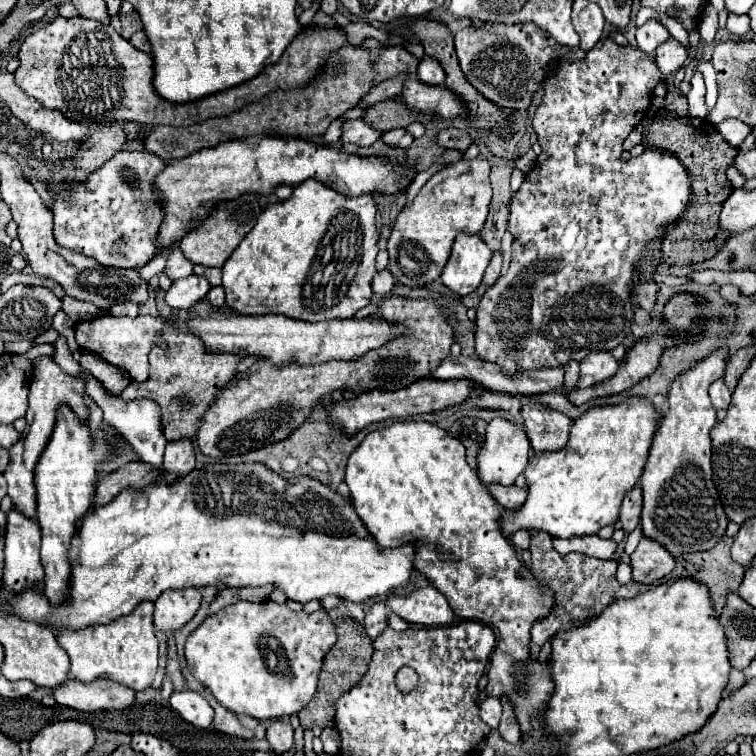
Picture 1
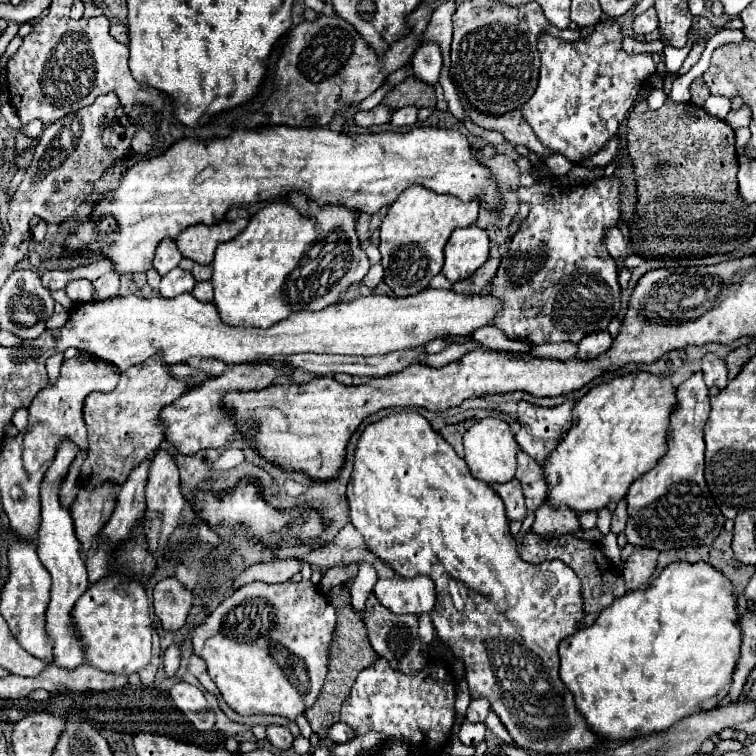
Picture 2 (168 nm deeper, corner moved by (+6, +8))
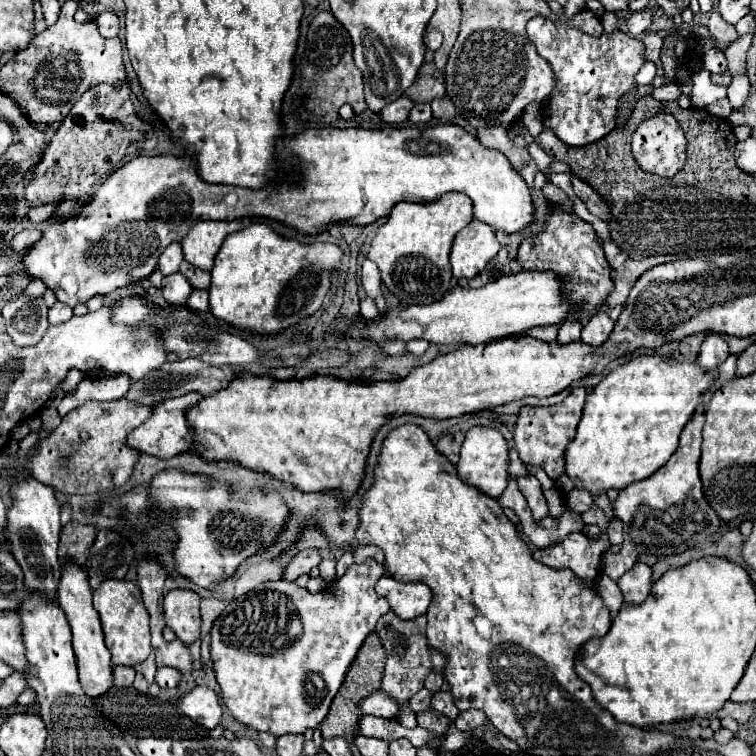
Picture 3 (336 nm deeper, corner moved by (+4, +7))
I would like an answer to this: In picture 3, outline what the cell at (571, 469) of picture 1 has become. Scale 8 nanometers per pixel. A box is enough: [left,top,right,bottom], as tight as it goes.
[566,357,718,497]

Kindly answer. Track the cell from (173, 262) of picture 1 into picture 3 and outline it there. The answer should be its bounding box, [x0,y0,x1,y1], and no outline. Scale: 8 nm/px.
[158,243,184,275]

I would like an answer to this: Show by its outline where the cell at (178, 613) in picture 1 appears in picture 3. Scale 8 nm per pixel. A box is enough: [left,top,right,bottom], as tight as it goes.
[164,589,200,643]

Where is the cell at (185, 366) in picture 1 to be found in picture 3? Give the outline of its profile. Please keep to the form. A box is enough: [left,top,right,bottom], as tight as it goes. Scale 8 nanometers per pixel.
[26,397,154,495]

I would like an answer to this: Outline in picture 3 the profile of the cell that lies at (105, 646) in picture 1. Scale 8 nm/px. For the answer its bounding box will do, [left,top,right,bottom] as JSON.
[92,579,152,667]

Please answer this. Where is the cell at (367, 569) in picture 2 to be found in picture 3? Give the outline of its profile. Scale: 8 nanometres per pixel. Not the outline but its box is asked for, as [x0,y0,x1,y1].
[210,557,390,737]

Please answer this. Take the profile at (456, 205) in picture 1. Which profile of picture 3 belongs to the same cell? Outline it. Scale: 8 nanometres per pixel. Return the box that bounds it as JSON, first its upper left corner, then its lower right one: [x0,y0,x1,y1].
[368,193,472,305]

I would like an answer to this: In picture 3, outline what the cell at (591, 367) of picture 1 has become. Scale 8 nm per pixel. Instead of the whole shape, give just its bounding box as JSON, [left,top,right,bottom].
[582,311,614,347]

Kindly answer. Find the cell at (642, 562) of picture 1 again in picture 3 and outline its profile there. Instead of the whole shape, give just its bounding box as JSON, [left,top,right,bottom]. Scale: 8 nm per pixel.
[618,563,652,603]

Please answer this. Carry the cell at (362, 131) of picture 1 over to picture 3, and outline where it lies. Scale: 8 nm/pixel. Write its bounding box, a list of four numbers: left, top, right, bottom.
[380,97,412,125]

